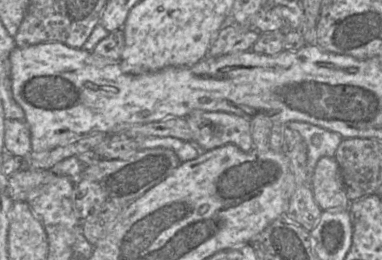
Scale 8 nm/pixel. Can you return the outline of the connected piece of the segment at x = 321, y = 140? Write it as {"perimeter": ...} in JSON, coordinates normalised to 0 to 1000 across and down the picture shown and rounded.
{"perimeter":[[[762,465],[751,473],[751,485],[764,500],[777,504],[801,554],[801,662],[806,688],[814,688],[817,715],[817,681],[830,623],[843,604],[874,604],[898,531],[877,508],[866,508],[804,469]]]}

